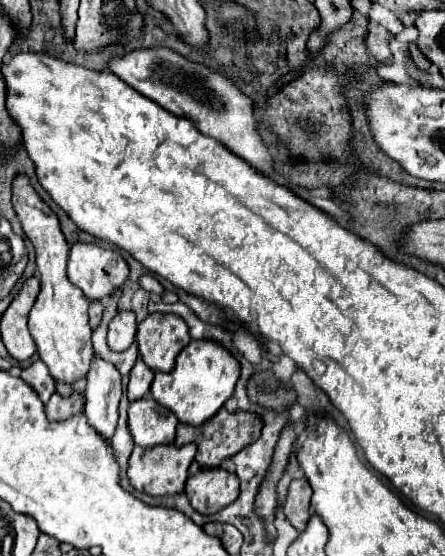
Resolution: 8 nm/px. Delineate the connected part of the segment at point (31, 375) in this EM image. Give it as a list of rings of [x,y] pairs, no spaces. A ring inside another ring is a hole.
[[[42,360],[32,362],[28,368],[22,370],[20,376],[22,376],[22,378],[24,378],[24,380],[38,392],[38,396],[42,398],[44,404],[46,404],[46,402],[50,400],[50,396],[54,394],[54,386],[56,386],[56,382],[54,382],[54,378],[50,376],[48,366],[46,366]]]

